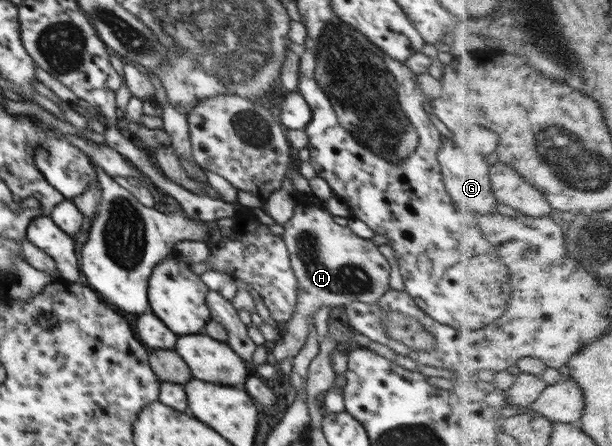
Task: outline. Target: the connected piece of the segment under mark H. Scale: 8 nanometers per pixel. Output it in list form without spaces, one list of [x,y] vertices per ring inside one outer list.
[[[297,205],[291,220],[282,226],[285,229],[285,233],[281,237],[287,246],[291,267],[296,275],[298,286],[295,313],[289,321],[286,321],[287,333],[279,338],[279,345],[275,344],[273,360],[278,363],[277,365],[283,359],[294,358],[305,345],[305,340],[309,337],[308,321],[320,307],[332,309],[338,305],[346,306],[354,302],[375,304],[389,290],[389,273],[391,273],[389,261],[379,252],[378,246],[373,244],[371,239],[357,237],[348,226],[341,227],[341,225],[335,223],[333,215],[330,215],[329,212],[325,213],[325,211],[315,209],[315,207]]]

